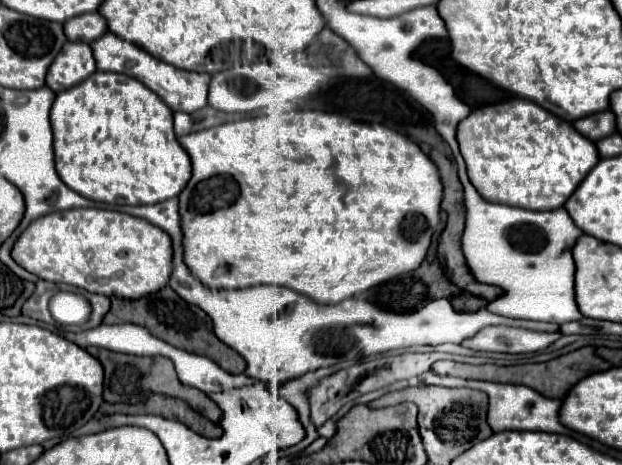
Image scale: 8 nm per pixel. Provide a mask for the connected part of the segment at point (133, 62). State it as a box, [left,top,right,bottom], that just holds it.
[90,33,210,113]

